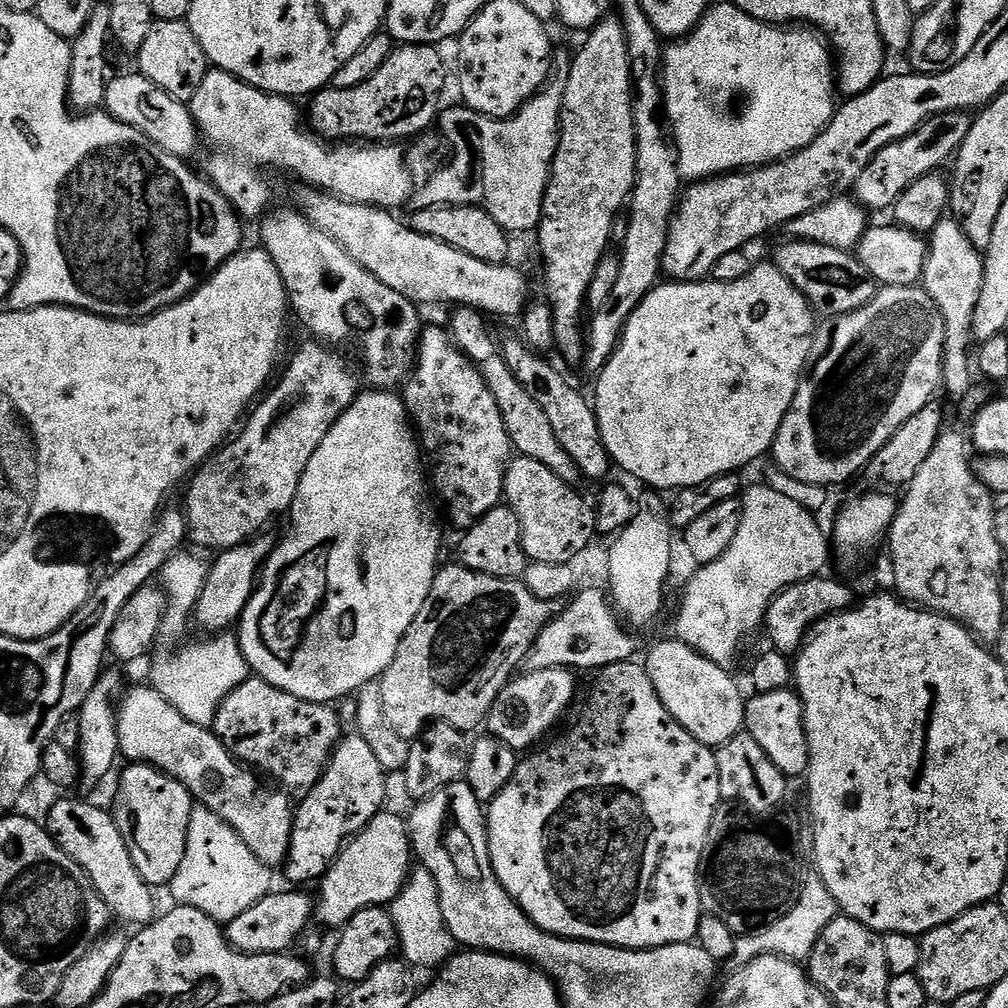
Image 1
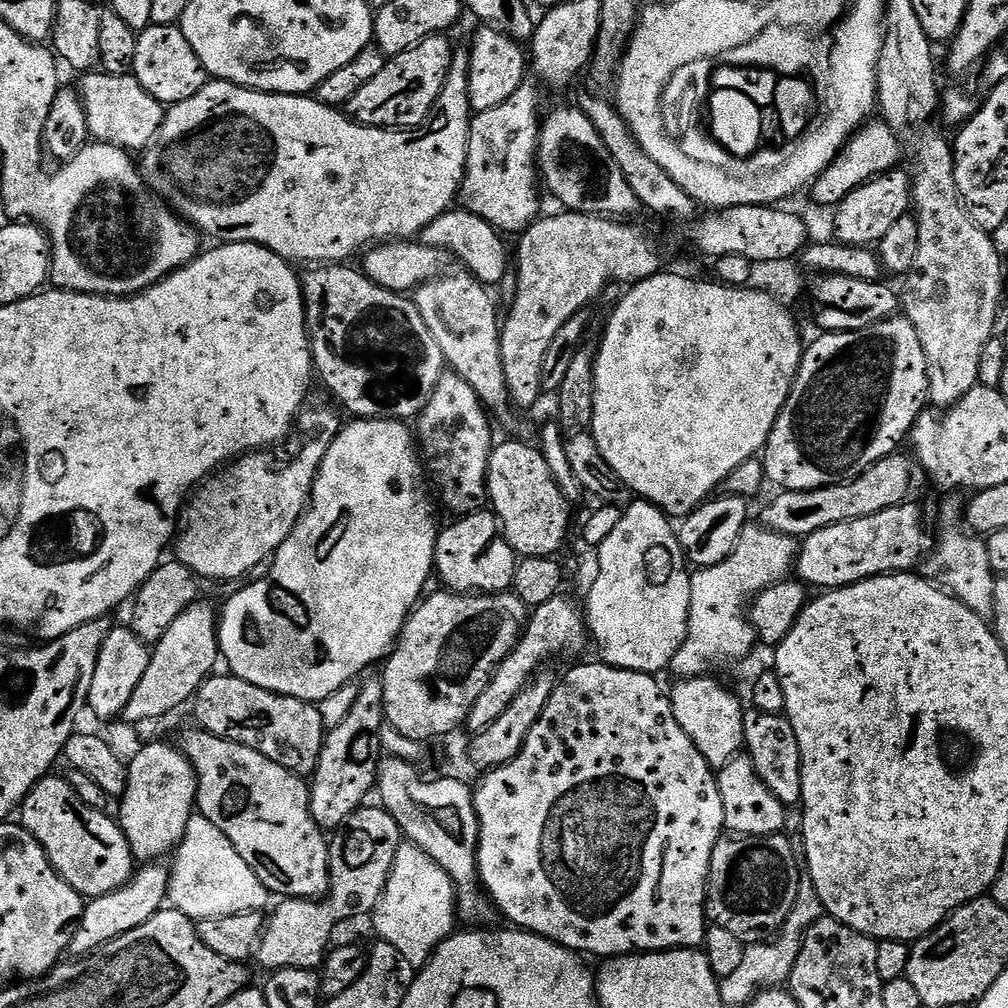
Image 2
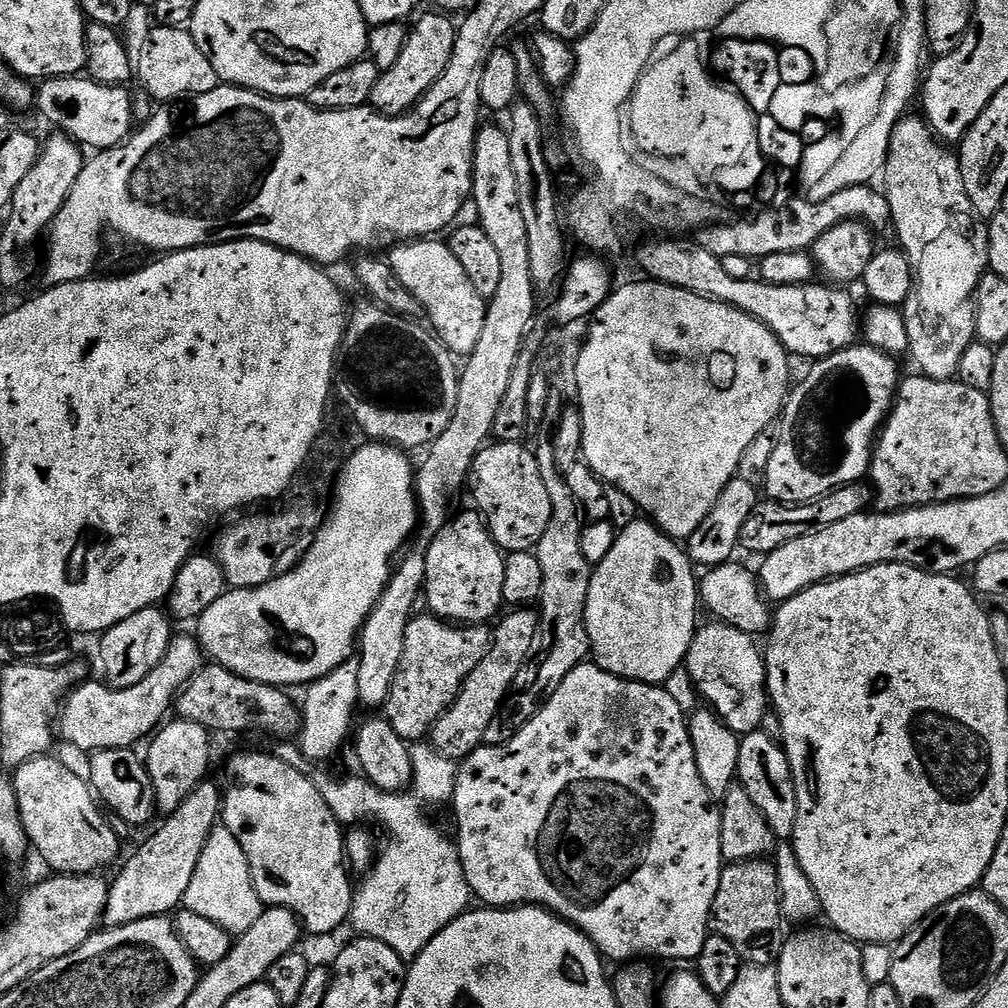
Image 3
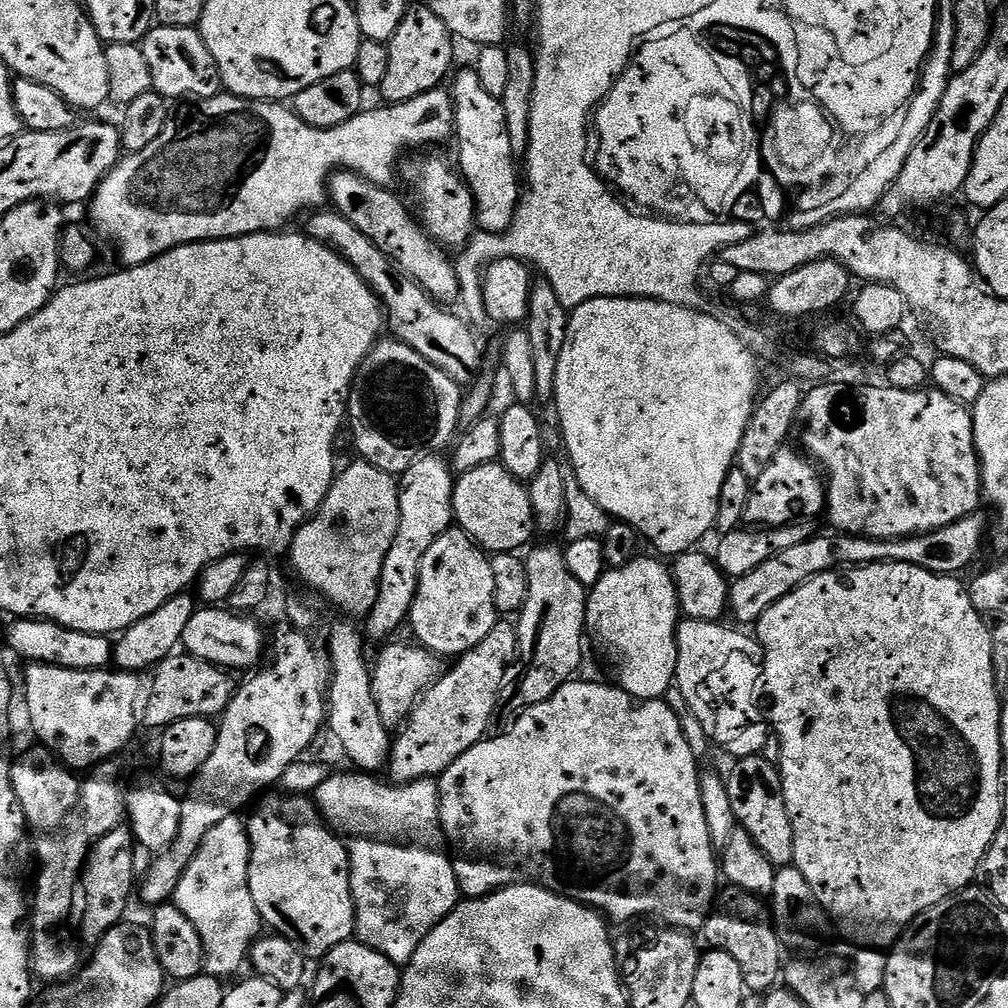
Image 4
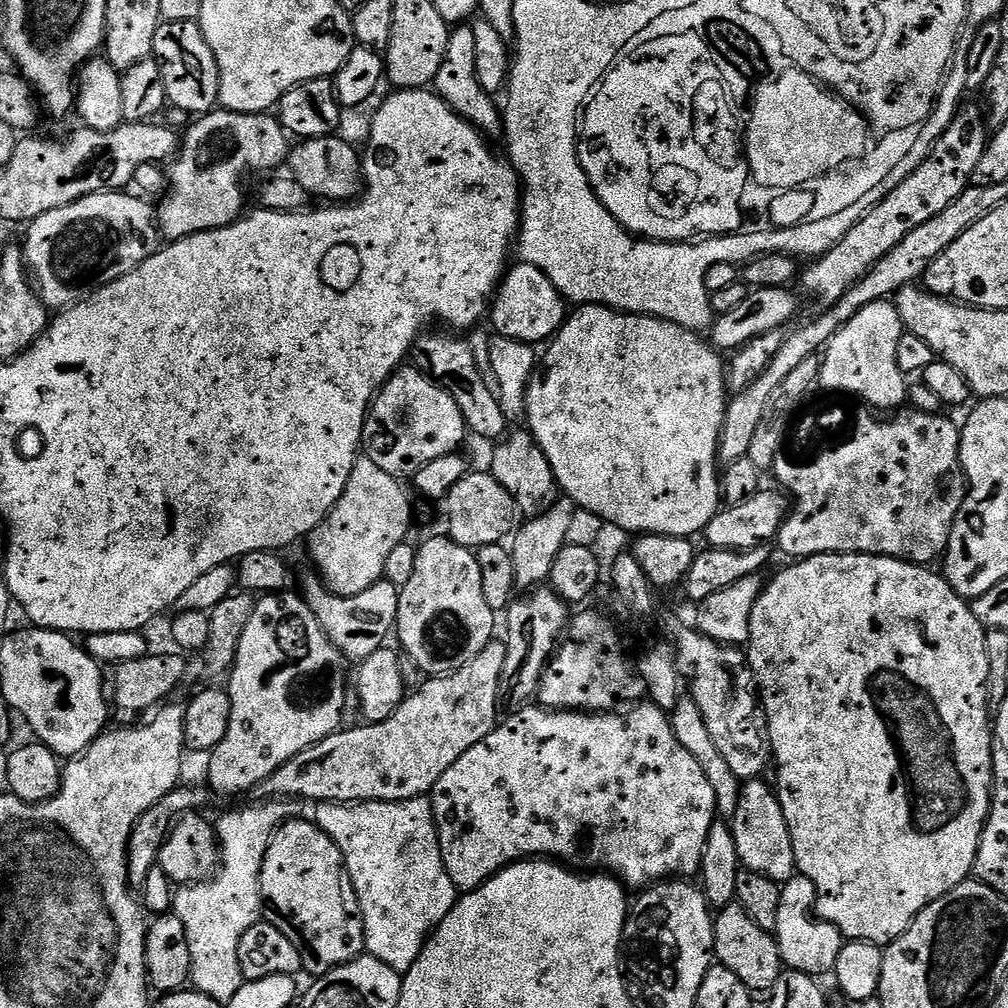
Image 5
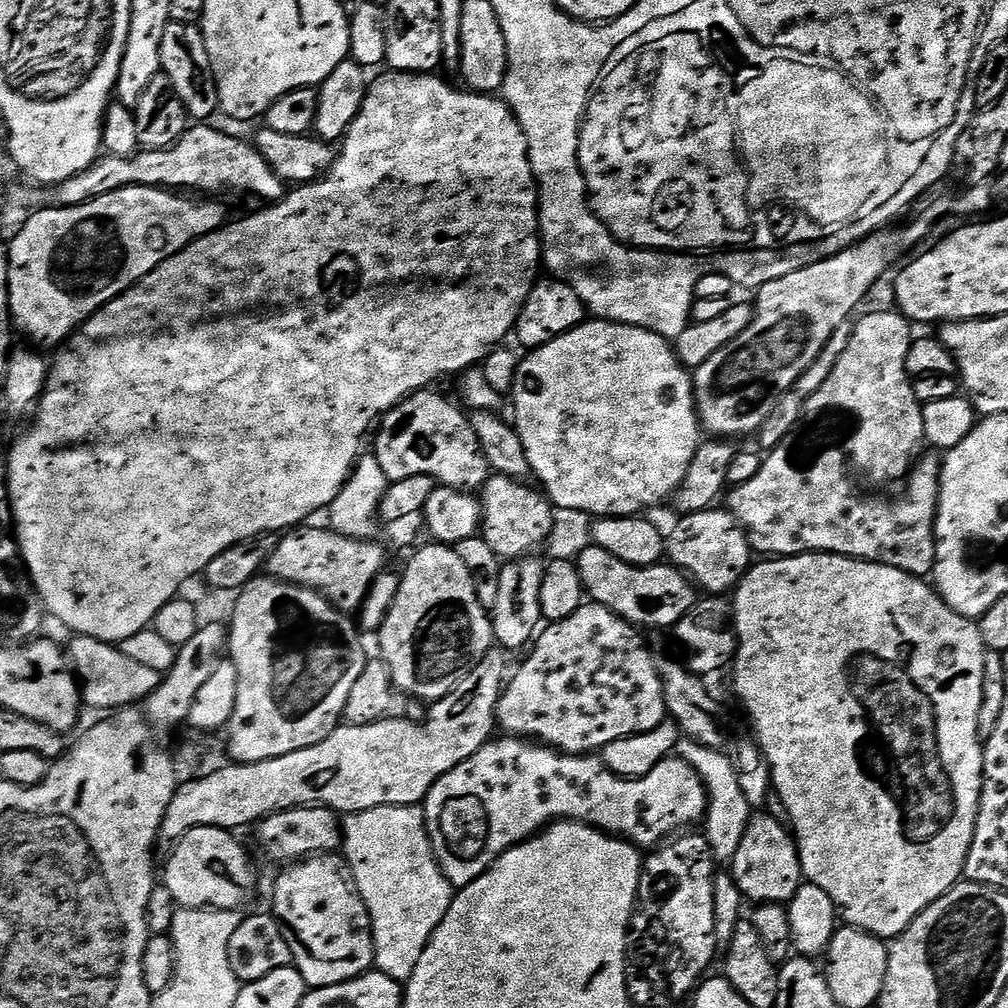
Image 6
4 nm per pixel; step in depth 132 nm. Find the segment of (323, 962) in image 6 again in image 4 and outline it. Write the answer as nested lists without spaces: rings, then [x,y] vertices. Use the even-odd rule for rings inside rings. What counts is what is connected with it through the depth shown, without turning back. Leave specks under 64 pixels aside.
[[[279,794],[280,796],[265,795],[259,803],[255,805],[256,813],[251,817],[247,817],[248,837],[250,838],[250,846],[252,853],[250,854],[250,874],[248,881],[250,882],[250,898],[254,898],[254,906],[258,910],[261,921],[265,925],[268,924],[273,933],[285,936],[290,942],[294,942],[294,946],[298,946],[298,950],[309,961],[319,961],[330,950],[334,950],[334,946],[338,946],[342,942],[353,939],[356,931],[356,907],[354,906],[354,898],[352,897],[352,868],[348,865],[348,846],[328,827],[325,819],[320,814],[319,808],[307,796],[293,796],[291,794]]]

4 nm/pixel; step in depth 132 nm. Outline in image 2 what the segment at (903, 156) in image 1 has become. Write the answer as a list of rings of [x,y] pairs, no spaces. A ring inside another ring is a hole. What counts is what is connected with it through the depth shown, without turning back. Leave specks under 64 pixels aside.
[[[893,170],[883,172],[881,176],[876,176],[873,180],[867,180],[858,190],[851,192],[841,204],[835,205],[836,212],[836,236],[835,239],[841,244],[848,244],[851,248],[872,248],[879,245],[882,238],[886,238],[890,226],[898,222],[898,218],[909,215],[912,204],[912,181],[907,171]]]

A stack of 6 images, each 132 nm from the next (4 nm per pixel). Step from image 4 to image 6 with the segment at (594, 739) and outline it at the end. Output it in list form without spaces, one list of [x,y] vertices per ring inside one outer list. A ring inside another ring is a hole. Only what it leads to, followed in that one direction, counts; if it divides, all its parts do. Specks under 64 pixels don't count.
[[[520,738],[500,739],[504,740],[489,740],[478,754],[466,758],[466,762],[438,778],[422,801],[432,852],[442,874],[456,890],[477,880],[503,852],[529,840],[553,822],[575,820],[577,824],[599,828],[609,836],[618,836],[635,844],[637,849],[652,850],[673,834],[691,829],[688,828],[691,824],[699,825],[708,808],[708,795],[698,770],[675,754],[658,762],[644,777],[628,779],[616,776],[596,754],[570,756],[567,752],[557,752],[554,748]]]

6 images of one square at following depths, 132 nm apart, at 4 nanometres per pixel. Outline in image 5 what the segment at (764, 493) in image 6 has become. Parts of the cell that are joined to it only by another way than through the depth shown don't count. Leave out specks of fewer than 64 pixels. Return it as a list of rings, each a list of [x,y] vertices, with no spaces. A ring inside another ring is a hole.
[[[904,411],[889,415],[892,416],[889,420],[880,420],[876,414],[868,420],[860,420],[856,436],[852,436],[840,452],[828,452],[828,456],[824,456],[820,464],[812,464],[812,468],[796,468],[796,464],[776,460],[774,477],[781,484],[779,487],[794,501],[784,517],[778,537],[781,550],[792,556],[788,558],[854,552],[862,556],[889,556],[928,566],[933,563],[931,560],[939,561],[948,551],[948,539],[966,491],[964,471],[960,465],[961,425],[947,420],[944,414]]]

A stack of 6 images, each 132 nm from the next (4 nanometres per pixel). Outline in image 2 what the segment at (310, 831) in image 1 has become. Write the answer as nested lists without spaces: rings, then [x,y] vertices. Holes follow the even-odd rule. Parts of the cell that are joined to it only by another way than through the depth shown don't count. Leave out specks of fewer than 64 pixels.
[[[368,680],[359,685],[360,693],[342,726],[331,729],[324,737],[322,754],[316,771],[310,777],[310,810],[314,822],[325,830],[335,830],[350,818],[350,814],[365,807],[368,795],[373,795],[382,749],[380,728],[384,719],[384,681]]]

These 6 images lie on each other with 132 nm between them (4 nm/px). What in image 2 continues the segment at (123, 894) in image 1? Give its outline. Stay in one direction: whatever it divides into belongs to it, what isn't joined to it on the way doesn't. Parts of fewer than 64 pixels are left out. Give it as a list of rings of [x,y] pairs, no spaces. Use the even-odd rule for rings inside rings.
[[[49,774],[34,785],[18,809],[19,823],[44,847],[56,873],[85,898],[105,896],[127,884],[134,875],[128,840],[107,811],[82,802],[63,775]]]

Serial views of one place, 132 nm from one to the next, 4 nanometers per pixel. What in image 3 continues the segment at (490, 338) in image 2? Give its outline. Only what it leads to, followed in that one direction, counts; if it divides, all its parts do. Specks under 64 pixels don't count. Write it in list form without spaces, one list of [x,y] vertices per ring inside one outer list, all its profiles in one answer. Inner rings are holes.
[[[440,238],[409,240],[395,245],[386,259],[394,274],[398,274],[398,282],[414,294],[422,312],[424,308],[428,315],[427,323],[436,339],[453,357],[466,358],[470,355],[474,346],[478,346],[478,334],[482,334],[482,325],[486,323],[488,301],[478,294],[478,290],[474,290],[474,282],[470,282],[458,258],[454,258],[454,250],[450,250]]]

